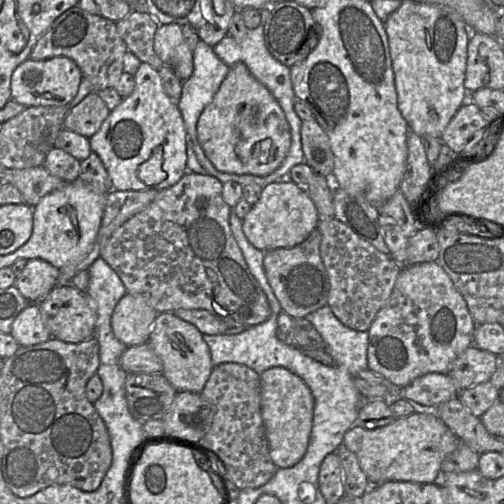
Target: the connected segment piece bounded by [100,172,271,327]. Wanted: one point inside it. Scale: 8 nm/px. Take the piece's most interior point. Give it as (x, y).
(179, 253)

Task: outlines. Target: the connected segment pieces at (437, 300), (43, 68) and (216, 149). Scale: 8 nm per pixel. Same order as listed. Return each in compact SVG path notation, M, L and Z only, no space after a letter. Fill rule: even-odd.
M437 261L401 266L388 301L378 311L368 329L367 349L368 369L381 375L397 388L405 387L425 374L447 374L454 360L473 345L477 327L464 298Z
M56 56L45 60L26 59L12 73L11 99L25 107L68 106L76 96L83 75L70 58Z
M242 62L230 67L212 102L203 110L197 136L219 171L237 175L271 174L283 163L291 146L290 126L282 107Z

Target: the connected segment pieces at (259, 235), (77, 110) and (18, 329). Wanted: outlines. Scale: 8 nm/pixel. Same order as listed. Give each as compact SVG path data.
M292 180L274 182L263 188L260 199L243 219L243 232L255 248L268 252L298 246L317 229L318 222L318 211L305 187Z
M98 92L88 94L77 106L69 110L63 128L87 138L96 134L110 110Z
M28 303L12 323L10 334L20 346L32 346L51 338L37 303Z

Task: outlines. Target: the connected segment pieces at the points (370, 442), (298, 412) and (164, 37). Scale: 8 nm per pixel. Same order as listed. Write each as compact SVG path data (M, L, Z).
M416 411L373 430L353 425L344 434L342 444L356 455L371 486L387 481L434 483L441 473L443 460L454 451L458 442L455 434L433 411Z
M273 367L260 374L261 412L270 456L278 468L289 468L304 457L310 440L314 397L308 387L296 374L283 367Z
M159 25L154 35L154 50L181 81L190 78L193 73L193 50L186 43L180 25Z

